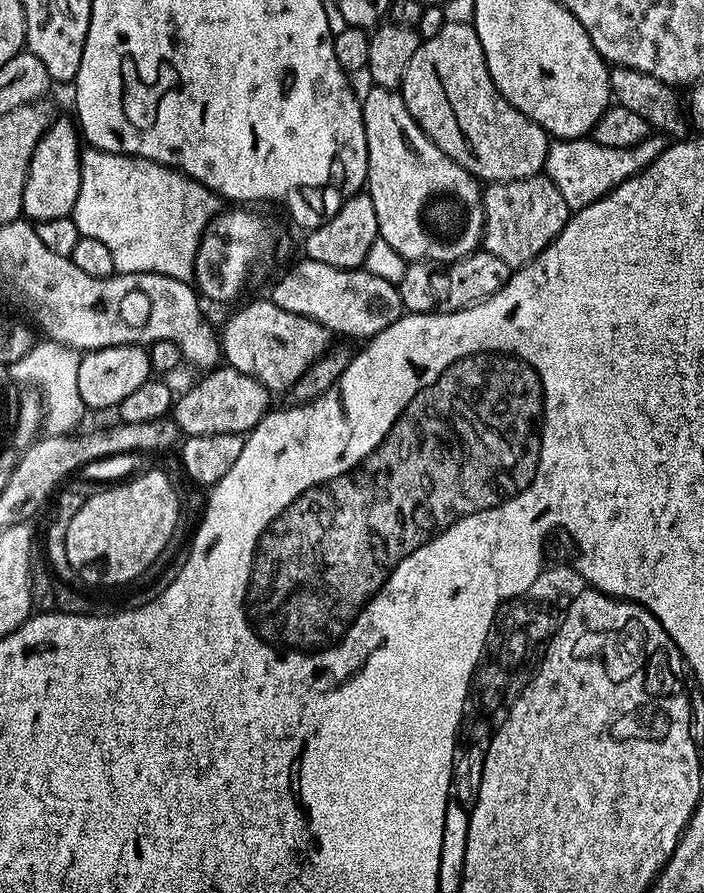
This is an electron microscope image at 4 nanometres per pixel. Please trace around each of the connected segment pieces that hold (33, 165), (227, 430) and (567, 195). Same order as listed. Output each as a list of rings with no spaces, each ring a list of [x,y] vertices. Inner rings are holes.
[[[53,119],[52,125],[42,134],[30,158],[26,190],[22,194],[23,215],[29,221],[39,222],[50,218],[66,218],[71,216],[74,210],[74,202],[78,198],[80,189],[82,140],[78,135],[77,125],[71,119],[69,120]]]
[[[217,366],[205,371],[204,376],[189,392],[175,397],[174,419],[185,437],[206,434],[247,434],[270,410],[268,388],[242,370]]]
[[[663,134],[647,136],[642,142],[638,142],[638,146],[629,148],[602,146],[591,138],[553,139],[548,145],[543,175],[548,176],[554,186],[558,186],[558,194],[562,194],[566,206],[572,212],[580,212],[586,206],[598,202],[607,192],[612,192],[631,176],[643,172],[646,166],[654,162],[654,158],[658,158],[658,154],[668,149],[669,143],[669,137]]]

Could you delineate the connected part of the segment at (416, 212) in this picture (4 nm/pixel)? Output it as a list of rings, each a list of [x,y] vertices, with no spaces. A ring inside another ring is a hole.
[[[369,87],[369,92],[362,96],[362,107],[364,110],[364,129],[366,130],[366,142],[368,143],[368,178],[366,181],[366,193],[373,199],[375,213],[377,214],[379,239],[390,242],[398,254],[402,254],[405,262],[431,262],[436,266],[447,266],[453,264],[456,260],[461,260],[463,256],[469,256],[470,253],[477,251],[481,247],[484,238],[484,194],[481,181],[475,176],[471,176],[465,168],[458,166],[434,142],[421,130],[418,122],[406,110],[406,102],[400,97],[399,91],[391,88]]]

